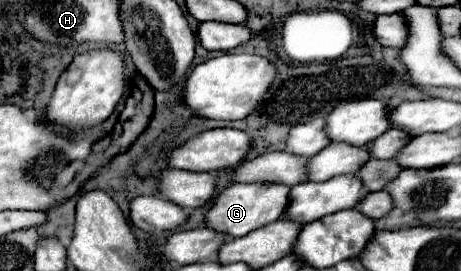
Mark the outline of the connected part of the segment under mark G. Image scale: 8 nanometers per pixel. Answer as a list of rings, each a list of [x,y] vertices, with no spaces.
[[[255,182],[255,184],[233,184],[231,188],[223,190],[215,204],[211,206],[209,214],[207,214],[207,226],[217,230],[217,232],[225,232],[231,238],[239,238],[245,236],[257,228],[263,228],[267,224],[277,222],[285,210],[287,210],[287,200],[289,200],[289,190],[283,184],[263,184],[263,182]]]

